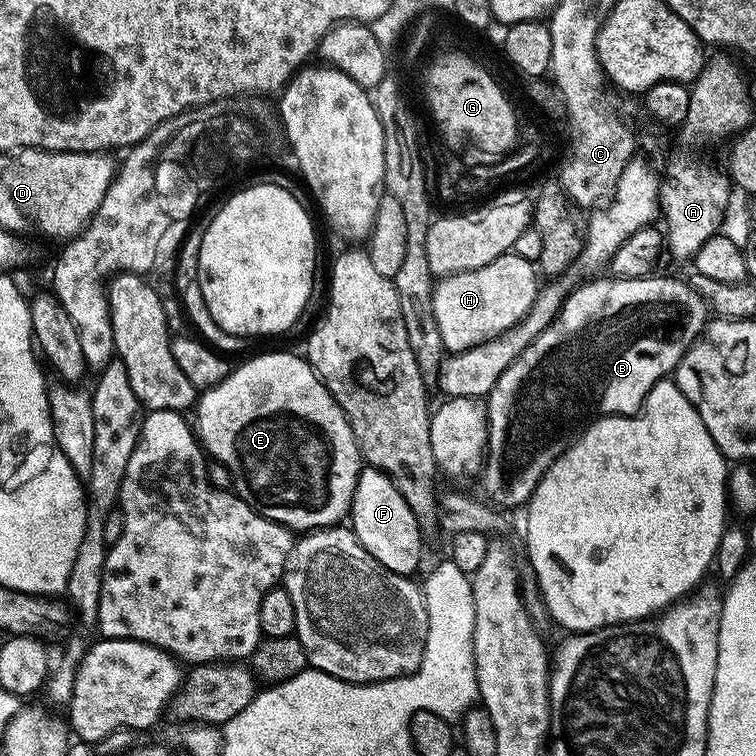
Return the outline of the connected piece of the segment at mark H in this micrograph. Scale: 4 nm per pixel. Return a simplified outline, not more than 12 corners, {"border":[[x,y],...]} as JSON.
{"border":[[509,250],[443,277],[432,301],[449,353],[514,328],[536,300]]}

